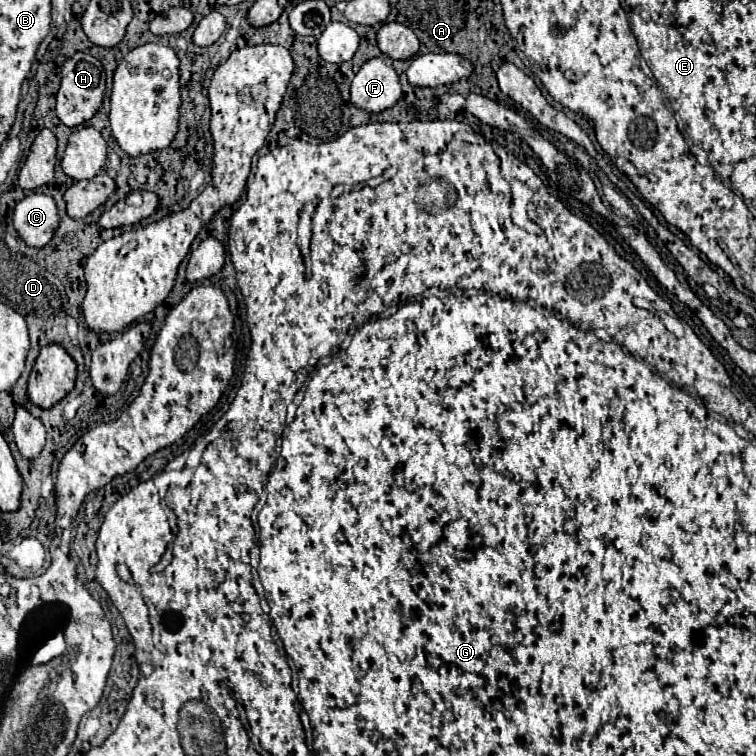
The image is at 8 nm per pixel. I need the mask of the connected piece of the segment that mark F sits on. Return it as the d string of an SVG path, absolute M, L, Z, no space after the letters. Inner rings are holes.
M372 58L362 64L350 86L352 102L366 112L380 112L394 106L402 96L402 86L396 70L382 58Z

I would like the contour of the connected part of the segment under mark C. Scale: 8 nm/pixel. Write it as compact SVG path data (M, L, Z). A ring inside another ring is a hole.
M30 194L14 208L12 224L28 246L44 248L60 224L58 206L48 194Z

